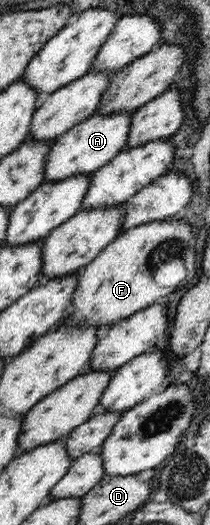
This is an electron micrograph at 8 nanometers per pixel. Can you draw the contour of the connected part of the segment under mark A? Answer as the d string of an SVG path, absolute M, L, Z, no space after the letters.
M121 110L106 114L95 113L70 127L54 141L51 147L51 153L47 157L45 183L49 183L49 180L60 180L75 174L95 173L99 168L109 163L127 146L134 112L135 110Z

